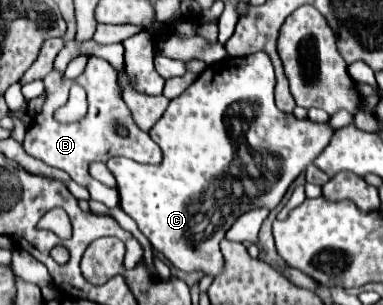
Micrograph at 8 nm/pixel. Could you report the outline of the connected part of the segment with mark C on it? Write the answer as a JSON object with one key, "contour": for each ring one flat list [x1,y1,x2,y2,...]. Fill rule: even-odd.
{"contour":[[260,51,260,53,248,55,248,57,230,57,230,59,222,59,218,63,208,65,202,71,202,75,198,75,198,79,180,97,170,101,166,113,150,129,150,137,162,149,162,163,160,165,140,165,140,163,132,161,132,159,126,159,126,157,114,157,106,165,108,165,110,173,116,177,122,211,128,213,136,221,138,229,150,239,152,247,158,253,162,253,172,265,176,265,184,273,198,271,198,273,220,275,224,271,224,257,220,253,220,241,224,239,224,235,230,229,230,225,240,215,244,215,244,213,248,213,252,209,274,209,280,203,280,199,284,197,284,193,290,187,290,183,324,151,324,147,330,143,332,135,334,135,334,127,330,127,330,123,314,123,310,119,298,119,294,115,282,115,282,111,278,111,278,107,274,103,274,69,272,69,272,63,270,63,268,55]]}

